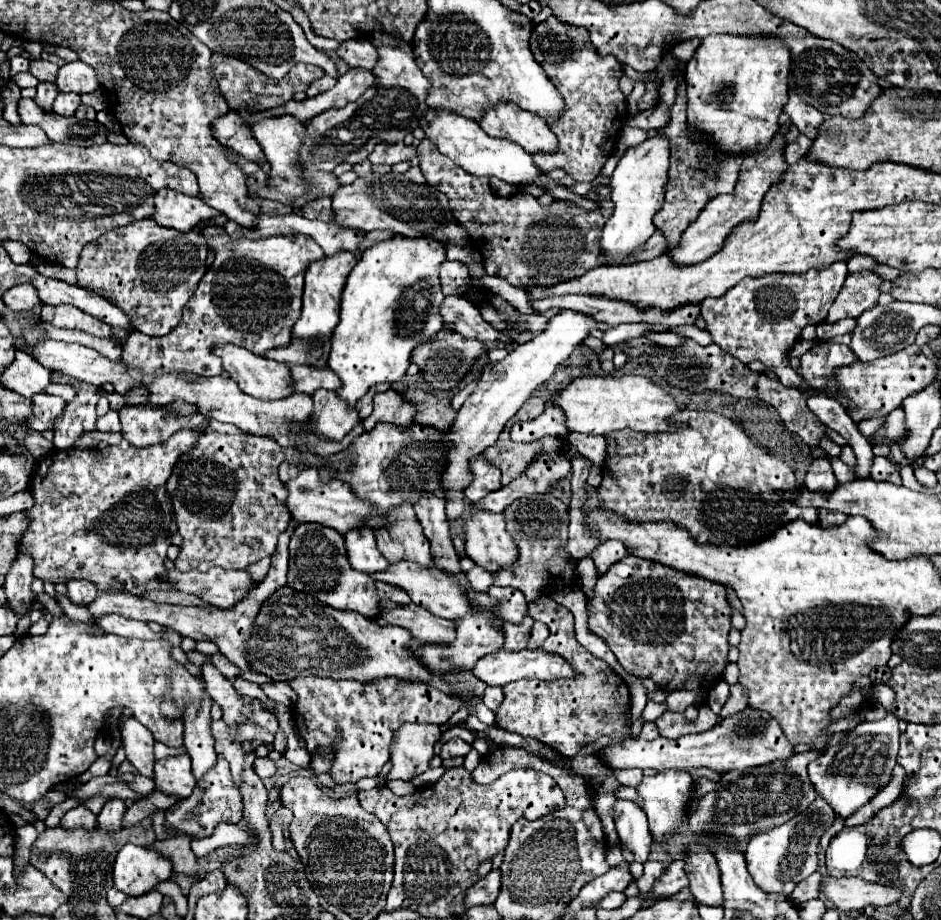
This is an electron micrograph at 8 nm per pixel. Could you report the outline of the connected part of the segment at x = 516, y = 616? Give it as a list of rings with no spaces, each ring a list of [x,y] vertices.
[[[490,587],[488,595],[498,599],[494,613],[510,623],[520,623],[522,617],[526,615],[526,599],[518,589],[510,589],[510,587]]]

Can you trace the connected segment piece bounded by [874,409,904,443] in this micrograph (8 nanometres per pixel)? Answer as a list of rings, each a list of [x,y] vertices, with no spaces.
[[[896,409],[896,411],[892,411],[892,413],[886,417],[886,425],[874,433],[874,439],[886,437],[888,441],[896,443],[896,441],[900,441],[900,439],[902,439],[902,435],[904,435],[904,431],[902,431],[902,429],[904,429],[902,409]]]

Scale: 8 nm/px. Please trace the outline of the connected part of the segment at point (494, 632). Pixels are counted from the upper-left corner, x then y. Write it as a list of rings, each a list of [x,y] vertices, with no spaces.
[[[476,611],[476,613],[468,613],[464,619],[456,621],[456,631],[458,631],[458,637],[456,641],[452,641],[450,645],[430,645],[430,643],[422,643],[418,639],[414,639],[412,647],[422,653],[420,659],[430,665],[430,669],[434,669],[434,673],[444,673],[444,671],[452,671],[452,669],[472,669],[474,663],[484,657],[484,655],[490,655],[494,651],[498,651],[502,645],[504,645],[504,637],[498,633],[498,629],[494,627],[494,623],[490,621],[490,615],[488,613],[482,613],[482,611]]]

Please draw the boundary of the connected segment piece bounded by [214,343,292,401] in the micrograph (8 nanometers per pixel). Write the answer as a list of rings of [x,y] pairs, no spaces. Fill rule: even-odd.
[[[216,345],[214,347],[214,355],[222,359],[222,365],[224,365],[224,371],[230,373],[230,377],[238,383],[238,387],[252,395],[252,397],[258,397],[258,399],[282,399],[282,397],[288,397],[292,393],[290,389],[290,369],[286,363],[278,363],[278,361],[272,361],[268,357],[260,357],[260,355],[254,355],[250,351],[246,351],[244,347],[238,347],[238,345]]]

